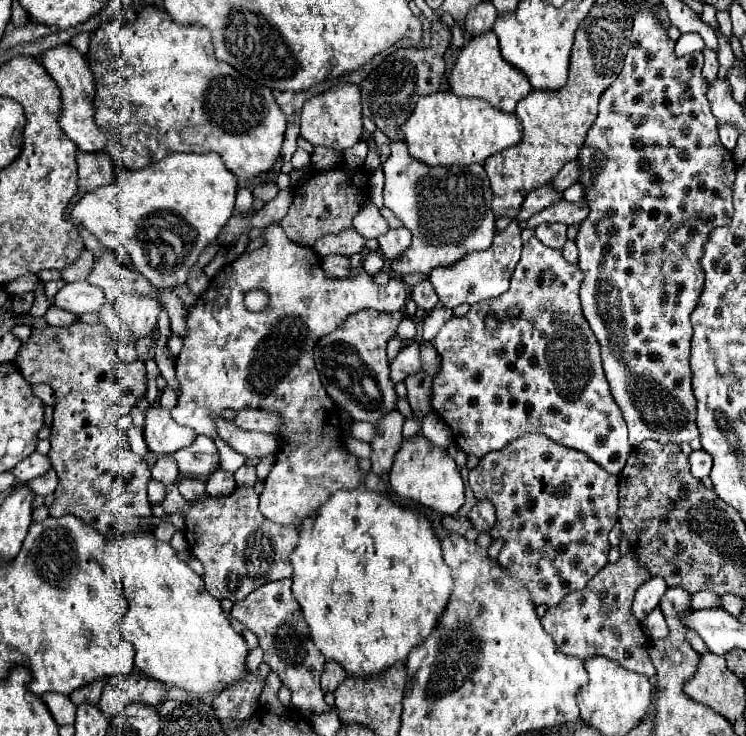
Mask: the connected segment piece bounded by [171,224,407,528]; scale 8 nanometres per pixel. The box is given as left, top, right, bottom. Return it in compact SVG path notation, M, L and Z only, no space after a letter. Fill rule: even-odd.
M273 224L263 232L265 244L253 252L241 254L235 262L227 264L211 282L209 288L201 294L195 306L187 316L187 334L183 338L183 350L175 360L177 382L181 386L181 394L177 398L171 416L183 424L193 428L197 434L195 442L179 452L175 452L175 460L181 476L205 478L219 468L219 454L215 448L217 424L215 416L219 416L227 408L265 408L275 410L283 416L283 432L281 438L287 440L281 452L277 452L277 462L264 481L263 492L259 497L259 509L265 518L279 524L293 524L301 528L303 518L311 516L321 502L331 496L331 492L339 488L355 488L361 480L361 472L357 466L357 456L349 454L341 448L341 424L339 424L339 408L335 408L333 400L321 388L319 374L313 362L313 346L321 336L333 332L349 314L373 308L378 312L392 313L401 310L401 304L407 300L407 288L399 278L391 278L387 286L379 286L373 276L357 274L355 278L333 280L327 278L321 270L319 256L305 246L297 246L287 240L285 232ZM261 288L269 294L269 306L261 312L249 312L243 304L243 298L249 290Z

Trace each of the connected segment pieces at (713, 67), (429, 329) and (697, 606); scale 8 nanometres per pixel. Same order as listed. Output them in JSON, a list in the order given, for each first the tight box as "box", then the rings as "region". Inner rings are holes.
[{"box":[703,48,719,82],"region":[[[711,48],[703,50],[705,56],[705,66],[703,66],[703,76],[711,82],[717,78],[717,70],[719,70],[719,62],[717,62],[717,52]]]},{"box":[423,308,453,342],"region":[[[435,308],[427,314],[425,322],[423,322],[423,340],[425,342],[431,342],[435,338],[435,334],[441,330],[441,326],[453,316],[451,310],[447,308]]]},{"box":[691,592,719,610],"region":[[[697,592],[691,598],[693,610],[705,610],[705,608],[719,608],[719,596],[713,592]]]}]

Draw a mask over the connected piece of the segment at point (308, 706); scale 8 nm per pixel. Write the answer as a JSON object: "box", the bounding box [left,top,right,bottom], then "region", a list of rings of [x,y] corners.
{"box":[231,580,332,712],"region":[[[291,580],[263,584],[261,588],[253,590],[247,598],[235,602],[231,608],[231,616],[245,624],[245,628],[249,628],[259,638],[259,646],[265,652],[263,662],[267,662],[269,668],[275,674],[279,674],[281,682],[291,690],[291,704],[297,710],[323,712],[332,709],[325,704],[323,692],[319,688],[325,656],[317,650],[309,636],[309,626],[301,616],[299,602],[291,594]]]}

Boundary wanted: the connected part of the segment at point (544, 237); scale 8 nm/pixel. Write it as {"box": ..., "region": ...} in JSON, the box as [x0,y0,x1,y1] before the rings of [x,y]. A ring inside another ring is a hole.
{"box":[535,224,567,248],"region":[[[543,224],[535,228],[535,236],[549,248],[563,248],[567,240],[567,226],[565,224]]]}

